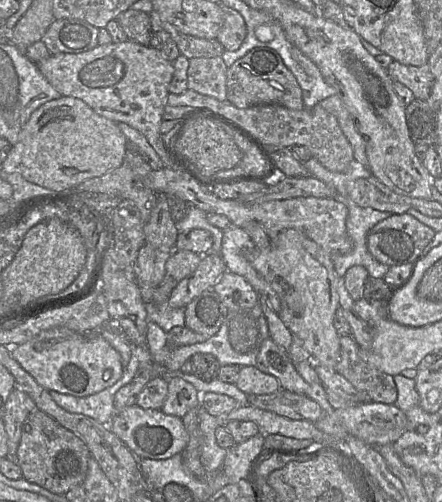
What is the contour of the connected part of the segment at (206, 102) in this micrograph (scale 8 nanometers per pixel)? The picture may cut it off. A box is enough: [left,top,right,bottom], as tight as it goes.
[167,89,354,173]

